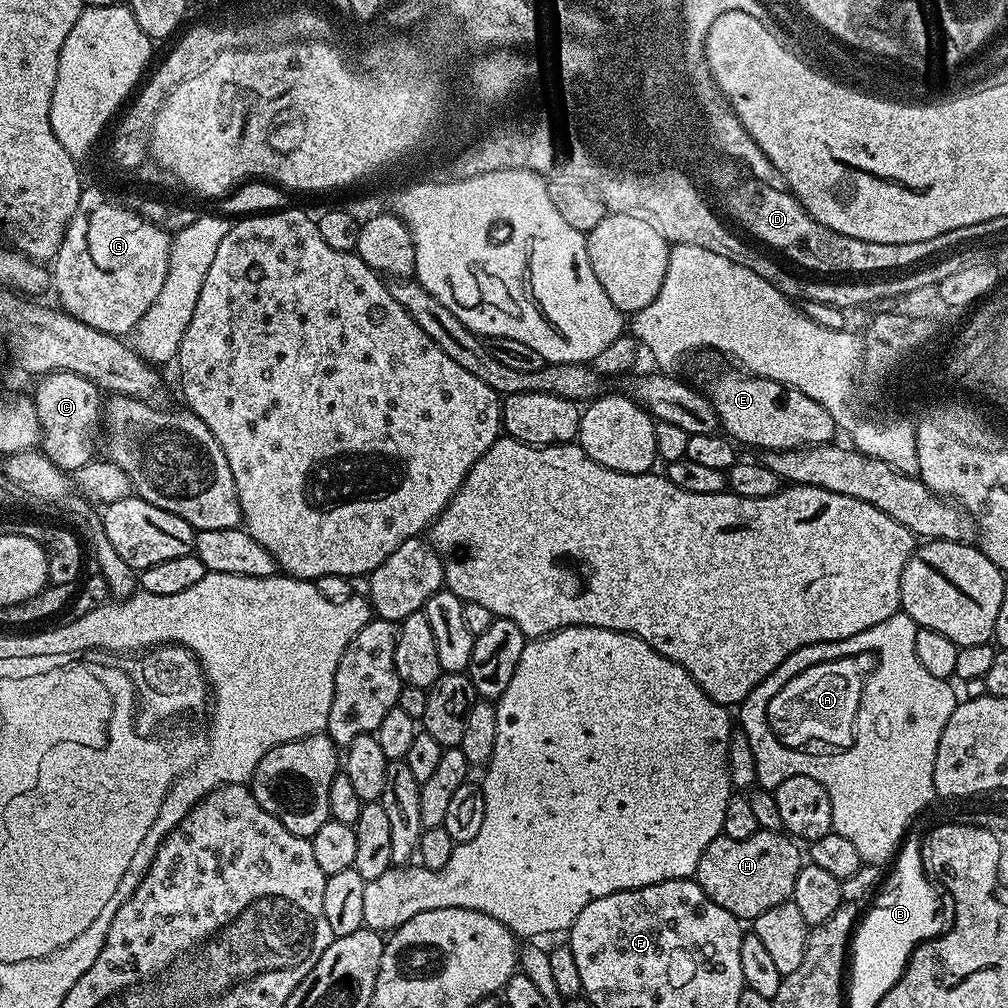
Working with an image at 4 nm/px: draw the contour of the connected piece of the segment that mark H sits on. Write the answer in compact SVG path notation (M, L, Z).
M761 830L741 840L721 834L706 846L706 854L702 854L698 862L694 879L709 898L722 906L722 910L741 921L751 922L758 914L766 914L770 906L791 900L801 867L801 845L783 831Z

